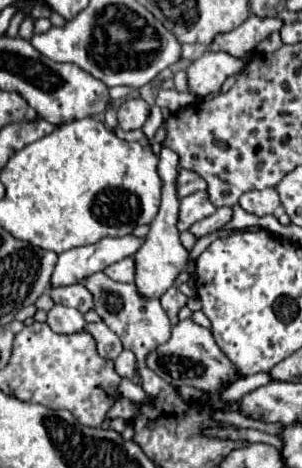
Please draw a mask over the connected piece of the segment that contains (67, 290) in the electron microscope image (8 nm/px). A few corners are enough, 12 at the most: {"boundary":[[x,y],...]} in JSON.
{"boundary":[[83,284],[51,286],[55,304],[87,312],[91,294]]}

